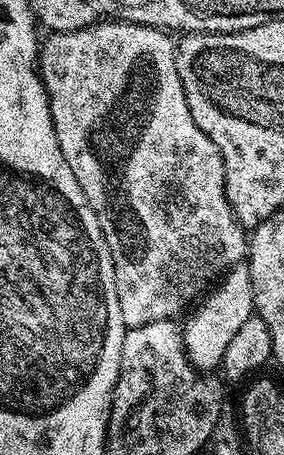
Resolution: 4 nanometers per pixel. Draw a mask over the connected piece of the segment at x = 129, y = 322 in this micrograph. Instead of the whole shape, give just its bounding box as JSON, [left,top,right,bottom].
[38,21,249,328]

